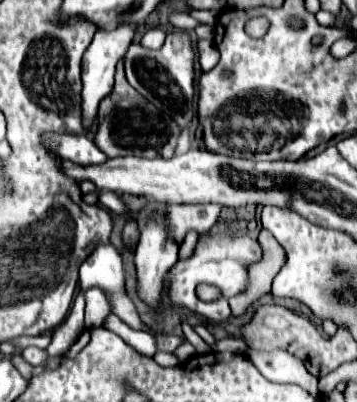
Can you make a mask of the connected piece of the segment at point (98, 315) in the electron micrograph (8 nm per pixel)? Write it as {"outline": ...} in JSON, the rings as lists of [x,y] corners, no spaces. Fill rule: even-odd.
{"outline":[[[91,287],[85,291],[85,299],[87,299],[85,325],[87,327],[99,327],[101,321],[105,319],[105,313],[107,313],[107,303],[105,303],[103,291],[97,287]]]}

